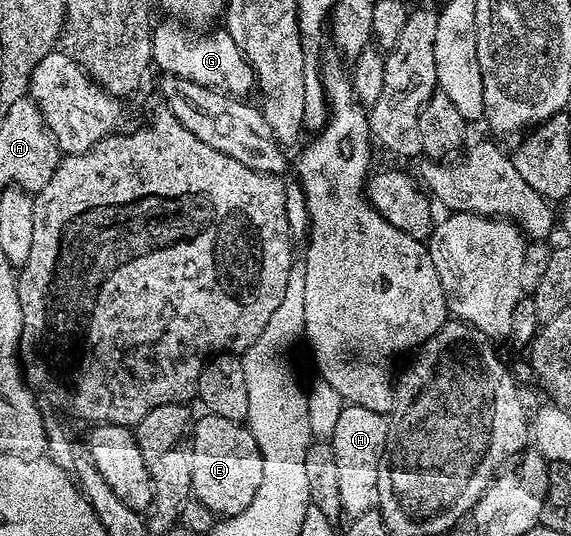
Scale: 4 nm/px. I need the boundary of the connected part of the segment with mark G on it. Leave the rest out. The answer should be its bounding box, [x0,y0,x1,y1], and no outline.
[153,20,255,99]

